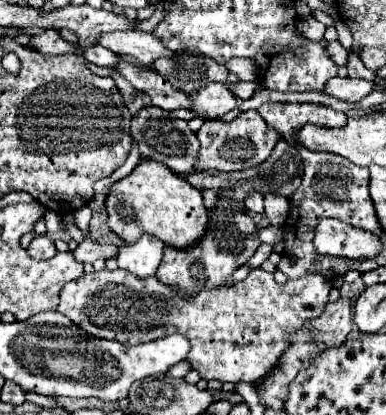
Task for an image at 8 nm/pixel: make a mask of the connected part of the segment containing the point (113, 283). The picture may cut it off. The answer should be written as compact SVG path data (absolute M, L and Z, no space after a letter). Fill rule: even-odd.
M253 268L251 270L251 274L243 280L243 282L237 282L235 286L231 286L231 288L221 288L221 290L207 290L205 294L197 294L197 298L181 298L181 294L173 294L173 290L169 290L169 286L161 286L161 282L157 282L157 278L153 276L153 278L133 278L129 272L125 272L125 270L115 270L115 272L111 272L111 270L93 270L93 272L89 272L89 274L83 274L81 278L77 278L77 280L73 280L73 282L69 282L63 290L61 290L61 304L59 304L59 312L61 314L65 314L67 318L71 318L81 330L85 330L87 334L91 334L91 336L95 336L95 338L107 338L107 340L117 340L117 342L121 342L121 344L131 344L131 346L137 346L137 344L143 344L143 342L151 342L151 340L157 340L157 338L163 338L163 336L169 336L169 334L185 334L189 340L191 340L191 352L189 352L189 362L193 364L193 366L197 366L197 372L201 374L201 378L203 380L219 380L219 382L251 382L251 384L255 384L255 382L259 382L273 366L275 366L275 362L277 362L277 358L285 352L285 346L289 344L287 342L287 338L289 338L289 334L293 334L295 330L299 330L301 326L303 326L303 322L305 320L309 320L309 318L317 318L317 314L321 314L321 310L325 308L325 304L327 304L327 296L329 296L329 282L323 278L323 276L319 276L319 274L307 274L307 276L303 276L303 278L299 278L299 280L287 280L287 284L285 286L279 286L279 284L275 284L275 280L273 280L273 274L271 272L265 272L265 270L261 270L261 268Z

